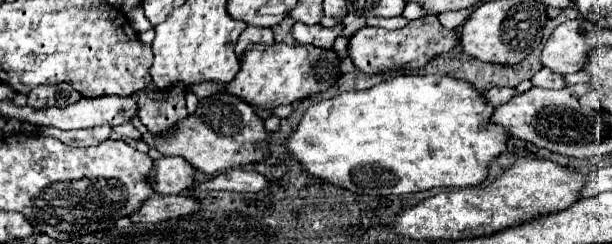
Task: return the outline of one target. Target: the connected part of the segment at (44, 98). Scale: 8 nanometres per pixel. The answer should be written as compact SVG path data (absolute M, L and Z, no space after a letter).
M42 84L28 94L28 104L32 108L50 108L50 106L68 106L78 102L82 96L76 90L64 90L64 84Z

